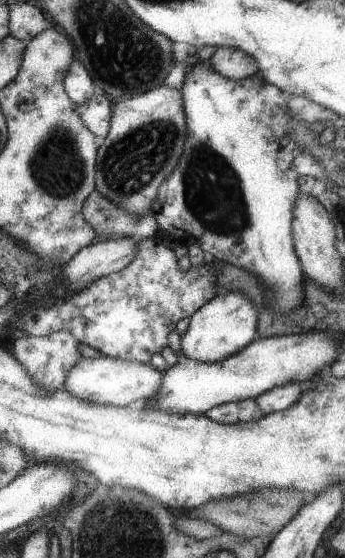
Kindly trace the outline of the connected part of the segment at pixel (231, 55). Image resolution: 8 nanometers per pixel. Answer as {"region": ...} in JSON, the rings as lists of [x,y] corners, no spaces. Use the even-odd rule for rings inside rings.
{"region":[[[218,48],[209,59],[218,72],[234,80],[249,79],[260,73],[258,61],[249,52],[237,48]]]}

